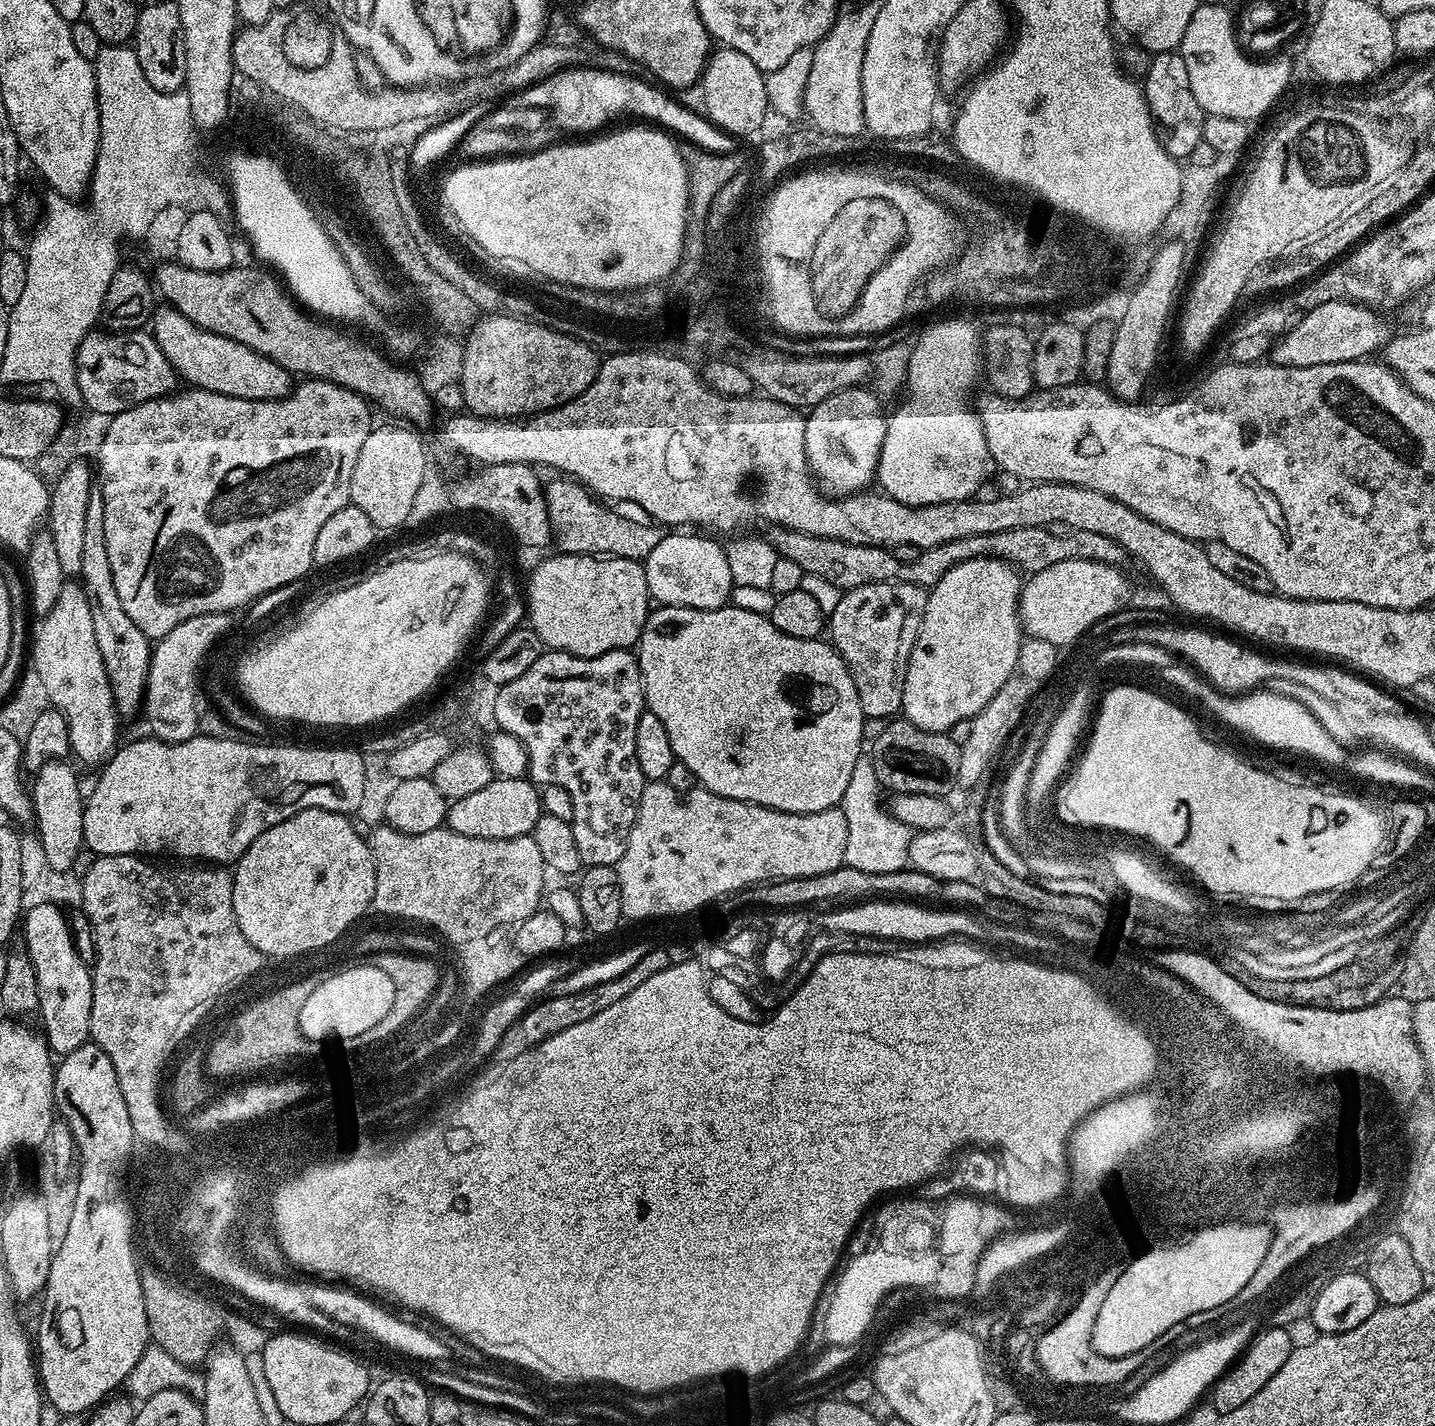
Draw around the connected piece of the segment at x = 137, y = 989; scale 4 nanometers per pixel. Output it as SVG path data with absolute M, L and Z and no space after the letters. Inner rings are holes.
M118 854L118 855L117 855L117 856L97 856L97 857L96 857L96 860L95 860L95 861L94 861L94 862L93 862L93 864L92 864L92 865L90 865L90 867L88 867L88 868L87 868L87 869L85 869L85 870L84 870L84 871L83 871L83 872L82 872L82 879L83 879L83 881L84 881L84 885L83 885L83 886L82 886L82 898L83 898L83 903L82 903L82 907L83 907L83 909L84 909L84 912L85 912L85 913L86 913L86 915L88 915L88 917L89 917L89 918L90 918L90 926L91 926L91 927L92 927L92 929L93 929L93 930L94 930L94 938L95 938L95 939L96 939L96 963L95 963L95 964L93 964L93 965L91 965L91 968L90 968L90 971L91 971L91 974L92 974L92 1005L91 1005L91 1006L90 1006L90 1040L91 1040L91 1043L94 1043L94 1044L96 1044L96 1045L97 1045L97 1046L99 1046L99 1047L100 1047L100 1048L101 1048L101 1049L102 1049L102 1050L106 1050L106 1054L107 1054L107 1055L108 1055L108 1057L109 1057L109 1058L110 1058L110 1062L114 1062L114 1070L115 1070L115 1071L116 1071L116 1073L117 1073L117 1074L118 1074L118 1086L119 1086L119 1087L120 1087L120 1089L121 1089L121 1090L122 1090L122 1098L126 1098L126 1110L130 1110L130 1126L131 1126L131 1127L132 1127L132 1135L133 1135L133 1136L134 1136L134 1135L135 1135L135 1134L137 1134L137 1133L139 1133L139 1134L140 1134L140 1136L142 1136L142 1137L143 1137L143 1138L145 1138L145 1139L146 1139L146 1140L150 1140L150 1141L157 1141L157 1142L161 1142L161 1140L162 1140L162 1138L163 1138L163 1137L165 1137L165 1136L166 1136L166 1135L167 1135L167 1134L166 1134L166 1133L165 1133L165 1127L164 1127L164 1120L162 1120L162 1119L161 1119L161 1117L160 1117L160 1114L159 1114L159 1109L158 1109L158 1108L157 1108L157 1107L156 1107L156 1072L159 1072L159 1069L160 1069L160 1064L161 1064L161 1061L162 1061L162 1060L163 1060L163 1059L164 1059L164 1056L167 1056L167 1054L168 1054L168 1051L169 1051L169 1048L172 1048L172 1046L173 1046L173 1044L176 1044L176 1041L178 1041L178 1040L180 1040L180 1037L182 1037L182 1036L184 1036L184 1034L185 1034L185 1033L186 1033L186 1032L188 1032L188 1029L190 1029L190 1028L192 1028L192 1024L193 1024L193 1021L196 1021L196 1019L197 1019L197 1016L200 1016L200 1012L201 1012L201 1010L202 1010L202 1006L203 1006L203 1005L205 1005L205 1004L206 1004L206 1002L210 1002L210 999L211 999L211 997L212 997L212 996L213 996L213 995L215 995L215 994L216 994L216 992L219 992L219 990L220 990L220 988L224 988L224 987L227 987L227 985L228 985L228 983L232 983L232 980L235 980L235 979L239 979L239 977L240 977L240 976L243 976L243 975L247 975L247 972L250 972L250 971L252 971L252 970L253 970L253 969L254 969L254 968L256 968L256 966L257 966L257 964L259 964L259 963L262 963L262 955L261 955L261 953L260 953L260 952L259 952L259 951L258 951L258 950L257 950L257 948L255 948L255 947L254 947L254 946L250 946L250 942L246 942L246 934L242 934L242 930L241 930L241 929L240 929L240 927L239 927L239 926L238 926L238 918L237 918L237 917L236 917L236 915L235 915L235 914L234 914L234 898L233 898L233 897L232 897L232 872L231 872L231 871L229 871L229 869L228 869L228 868L227 868L227 867L224 867L224 866L205 866L205 865L204 865L204 864L203 864L203 863L200 863L200 862L168 862L168 863L172 863L172 864L156 864L156 863L160 863L160 862L153 862L153 861L152 861L152 860L151 860L151 859L148 859L148 858L145 858L145 857L143 857L143 856L127 856L127 855L126 855L126 854Z

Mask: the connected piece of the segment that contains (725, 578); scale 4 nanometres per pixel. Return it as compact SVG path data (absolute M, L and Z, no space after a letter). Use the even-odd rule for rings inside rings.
M665 534L662 542L650 550L642 562L648 595L660 606L682 606L683 608L722 608L729 603L734 587L730 563L727 562L725 545L711 535L672 536Z

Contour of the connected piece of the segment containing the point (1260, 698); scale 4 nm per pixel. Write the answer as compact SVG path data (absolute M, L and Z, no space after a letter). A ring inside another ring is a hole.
M1263 690L1249 691L1252 700L1248 700L1248 708L1240 708L1240 704L1220 704L1220 712L1229 720L1236 720L1236 730L1245 732L1246 737L1255 740L1260 746L1272 748L1289 748L1292 752L1305 752L1318 762L1328 763L1330 760L1344 760L1344 747L1341 741L1335 740L1331 734L1302 706L1302 702L1294 702L1294 698L1282 694L1270 694Z

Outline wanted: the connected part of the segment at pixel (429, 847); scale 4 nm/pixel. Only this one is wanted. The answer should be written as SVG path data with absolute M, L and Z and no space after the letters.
M384 822L381 823L381 828L373 830L372 836L369 835L367 841L374 858L374 898L372 899L372 908L375 911L380 911L384 916L401 916L404 920L417 920L420 923L417 925L420 926L429 924L429 929L435 930L441 937L444 935L452 944L467 946L472 940L482 939L492 934L492 931L499 924L509 924L509 926L519 924L527 916L538 911L542 904L542 897L546 892L546 887L544 888L544 875L546 875L544 859L542 853L538 851L538 842L534 842L534 838L530 834L518 838L466 838L466 834L458 834L446 826L426 830L426 834L404 834Z

